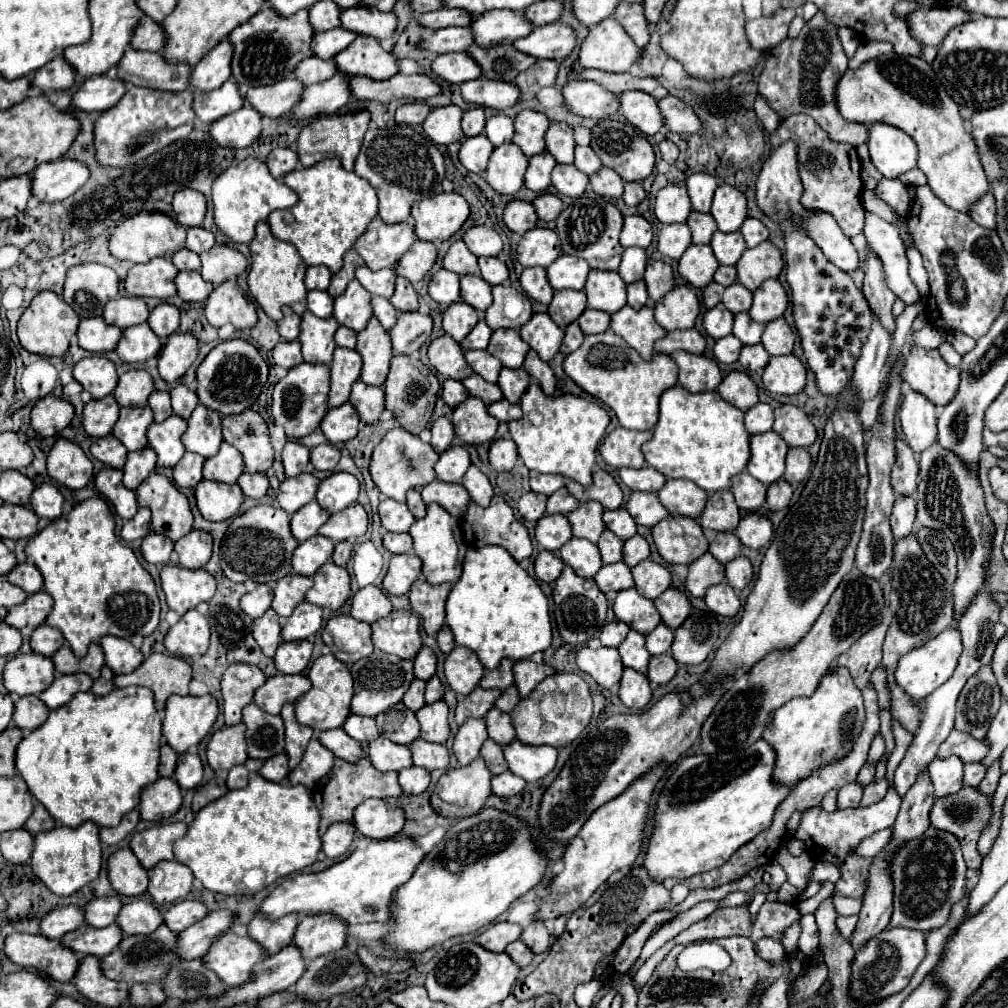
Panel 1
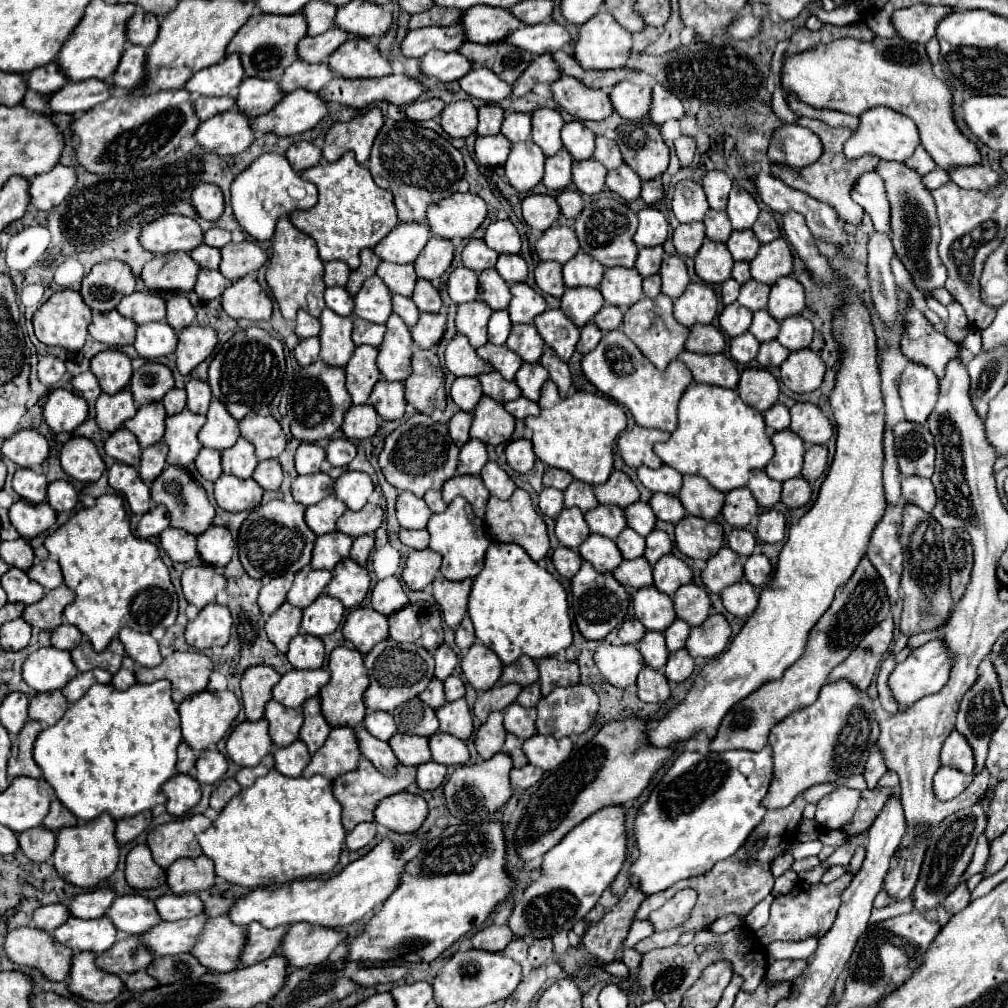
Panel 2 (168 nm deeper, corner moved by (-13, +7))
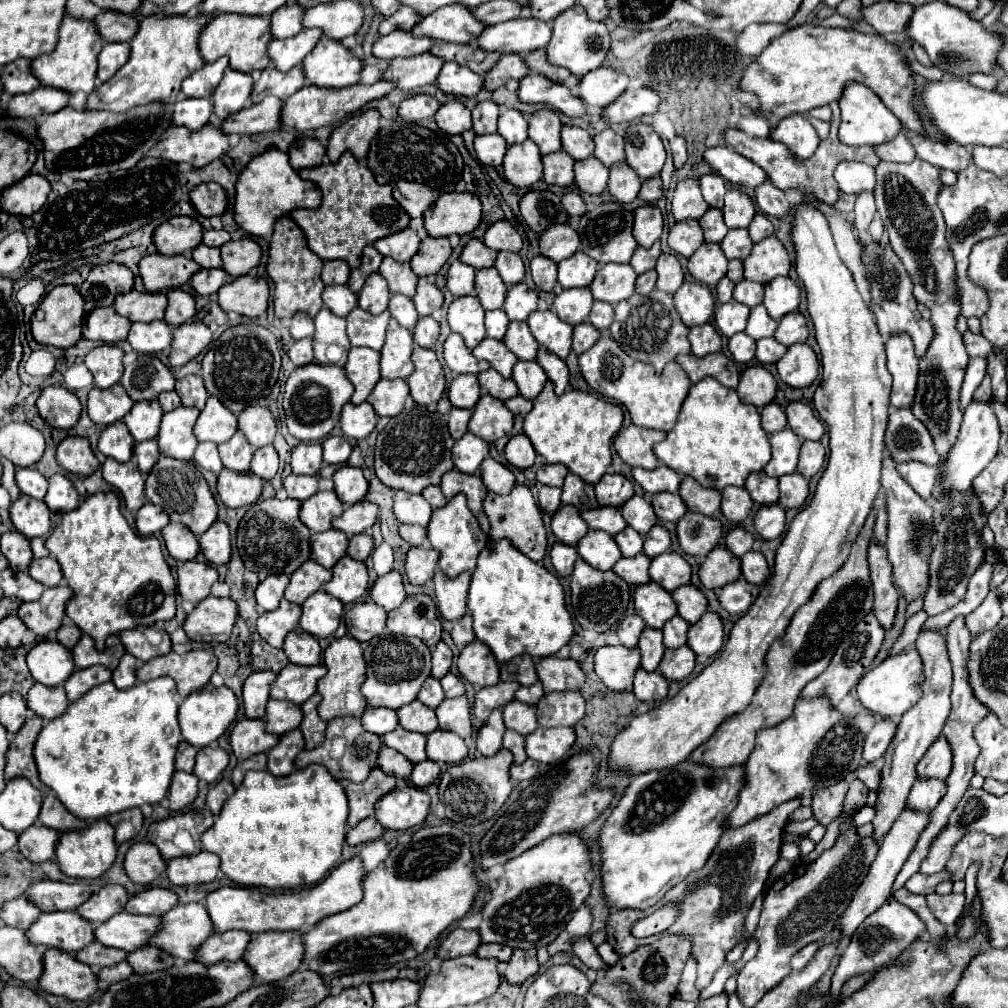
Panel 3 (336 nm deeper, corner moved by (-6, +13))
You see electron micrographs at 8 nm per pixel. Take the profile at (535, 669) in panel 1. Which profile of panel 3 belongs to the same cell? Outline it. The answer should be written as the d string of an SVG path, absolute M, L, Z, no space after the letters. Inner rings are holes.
M558 656L540 658L540 660L536 662L536 672L538 672L540 682L544 684L544 692L546 692L546 694L548 694L548 692L560 692L560 690L580 690L582 684L584 684L584 680L586 680L586 676L584 676L580 664L578 664L576 660L572 660L572 658L566 658L566 660L562 660L562 658L558 658Z

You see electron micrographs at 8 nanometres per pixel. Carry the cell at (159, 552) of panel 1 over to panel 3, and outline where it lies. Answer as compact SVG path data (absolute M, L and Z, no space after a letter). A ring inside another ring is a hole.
M170 522L164 530L162 530L162 536L164 536L164 544L170 552L172 558L176 560L194 560L200 552L200 546L198 546L198 536L194 532L190 532L186 526L182 524L174 524Z

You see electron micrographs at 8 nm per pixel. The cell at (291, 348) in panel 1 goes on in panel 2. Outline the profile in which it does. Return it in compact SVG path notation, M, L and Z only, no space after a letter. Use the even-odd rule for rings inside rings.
M311 336L311 338L303 338L297 346L295 346L295 358L301 366L307 366L311 362L315 362L319 358L319 338Z

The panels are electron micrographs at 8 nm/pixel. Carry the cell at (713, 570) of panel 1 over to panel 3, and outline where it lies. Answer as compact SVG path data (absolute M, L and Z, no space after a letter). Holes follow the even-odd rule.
M720 544L706 556L698 570L698 576L704 588L722 588L740 578L740 558L736 558L726 546Z

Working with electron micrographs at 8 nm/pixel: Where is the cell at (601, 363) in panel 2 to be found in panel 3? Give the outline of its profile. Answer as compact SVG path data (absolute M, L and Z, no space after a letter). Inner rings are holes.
M602 334L602 338L588 352L584 352L578 362L588 386L606 398L624 404L636 426L662 432L670 432L674 428L680 406L690 390L690 378L680 368L680 364L670 362L662 374L656 374L650 364L632 360L626 352L622 352L622 348L618 348L618 344L608 334Z

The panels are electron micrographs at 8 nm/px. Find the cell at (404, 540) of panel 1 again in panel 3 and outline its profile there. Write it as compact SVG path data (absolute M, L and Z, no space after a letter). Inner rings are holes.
M400 526L400 536L410 544L410 546L422 546L426 544L426 528L420 526Z

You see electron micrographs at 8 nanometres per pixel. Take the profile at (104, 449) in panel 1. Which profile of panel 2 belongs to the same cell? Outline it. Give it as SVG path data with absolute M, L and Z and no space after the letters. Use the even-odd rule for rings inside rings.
M119 428L115 430L107 442L105 442L105 454L123 462L123 464L129 464L129 466L135 466L139 468L139 458L141 458L141 446L135 438L135 434L131 434L127 428Z

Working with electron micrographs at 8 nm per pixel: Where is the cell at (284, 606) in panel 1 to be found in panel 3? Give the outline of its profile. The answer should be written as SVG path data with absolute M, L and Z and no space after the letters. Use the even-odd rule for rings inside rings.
M308 560L306 564L302 564L302 568L298 568L298 572L292 574L284 598L294 604L302 604L308 596L320 590L322 584L326 584L330 578L332 572L328 568L316 564L314 560Z

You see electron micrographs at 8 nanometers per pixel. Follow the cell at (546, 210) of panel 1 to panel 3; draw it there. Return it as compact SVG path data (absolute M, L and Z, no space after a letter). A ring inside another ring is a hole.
M572 190L562 194L562 206L564 206L564 210L568 212L570 218L578 218L578 216L582 216L582 212L586 212L584 200L580 198L578 192L572 192Z

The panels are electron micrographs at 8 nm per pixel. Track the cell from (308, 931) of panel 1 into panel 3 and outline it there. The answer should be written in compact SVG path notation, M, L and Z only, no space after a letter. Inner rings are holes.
M262 932L262 936L256 938L252 936L242 960L250 966L254 974L254 984L258 986L258 984L276 984L286 976L294 974L300 966L302 954L304 954L304 944L300 932Z

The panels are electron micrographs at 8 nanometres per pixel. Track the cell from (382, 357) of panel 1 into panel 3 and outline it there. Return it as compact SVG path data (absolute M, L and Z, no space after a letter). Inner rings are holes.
M394 318L388 324L386 330L386 344L382 348L382 378L396 380L396 378L408 378L414 370L414 364L410 360L412 354L412 332L402 328Z

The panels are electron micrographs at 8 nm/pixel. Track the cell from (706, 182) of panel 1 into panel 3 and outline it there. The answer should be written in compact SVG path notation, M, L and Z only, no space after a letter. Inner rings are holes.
M718 174L702 176L700 188L702 188L702 196L710 208L722 208L724 194L726 194L726 180L722 180L722 176L718 176Z

